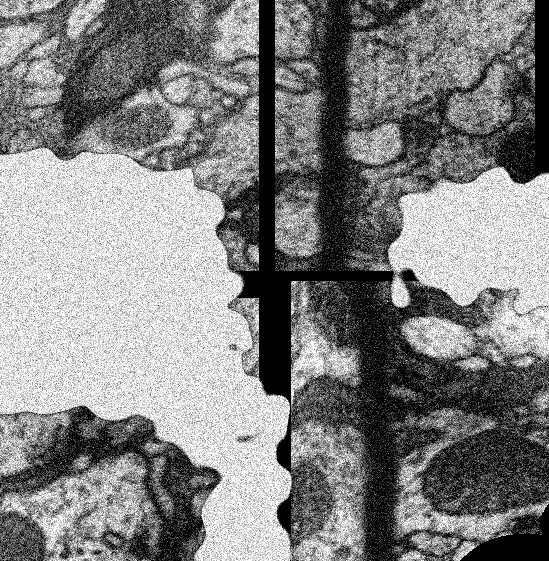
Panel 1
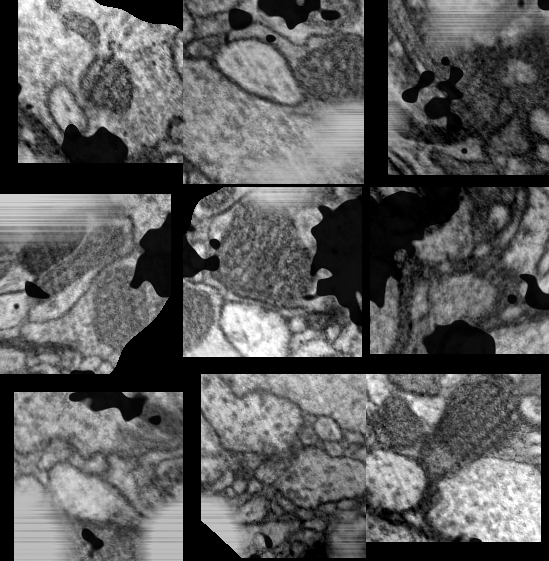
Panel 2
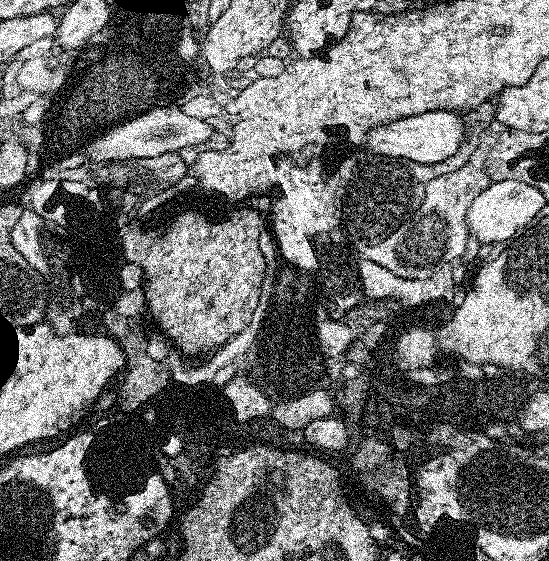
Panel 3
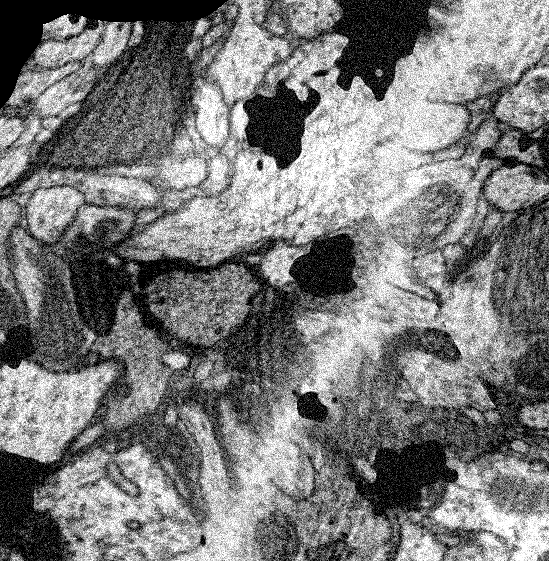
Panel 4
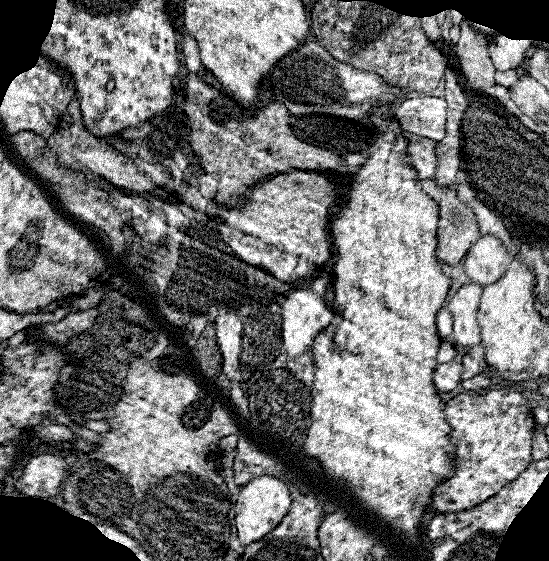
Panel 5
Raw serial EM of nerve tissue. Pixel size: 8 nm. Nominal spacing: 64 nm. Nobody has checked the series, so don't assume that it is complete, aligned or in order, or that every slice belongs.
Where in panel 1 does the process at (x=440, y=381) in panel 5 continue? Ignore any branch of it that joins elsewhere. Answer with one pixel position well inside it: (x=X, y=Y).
(x=282, y=77)

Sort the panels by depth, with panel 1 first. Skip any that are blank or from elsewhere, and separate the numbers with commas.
1, 3, 2, 4, 5

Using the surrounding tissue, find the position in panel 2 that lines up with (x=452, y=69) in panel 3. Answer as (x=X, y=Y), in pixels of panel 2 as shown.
(x=195, y=100)

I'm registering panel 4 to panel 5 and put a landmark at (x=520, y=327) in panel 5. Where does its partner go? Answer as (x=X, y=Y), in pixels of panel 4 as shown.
(x=242, y=42)

